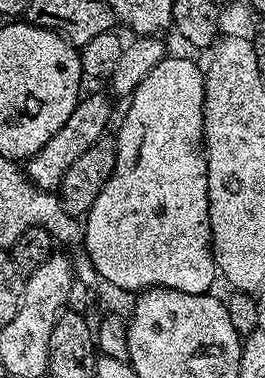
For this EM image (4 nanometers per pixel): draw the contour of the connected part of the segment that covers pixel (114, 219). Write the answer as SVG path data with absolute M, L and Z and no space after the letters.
M166 55L165 59L157 63L139 82L139 86L128 97L129 109L121 120L121 129L117 132L115 139L115 155L113 157L113 173L105 179L103 190L99 198L89 207L85 218L89 224L89 250L93 254L93 260L97 261L98 268L110 280L117 281L117 284L141 285L150 283L160 288L179 290L187 294L206 295L213 284L213 279L218 279L217 265L213 263L213 249L209 239L209 195L207 194L207 166L205 165L205 153L203 151L203 125L201 123L201 107L205 104L205 77L200 67L196 68L189 60L181 56Z

